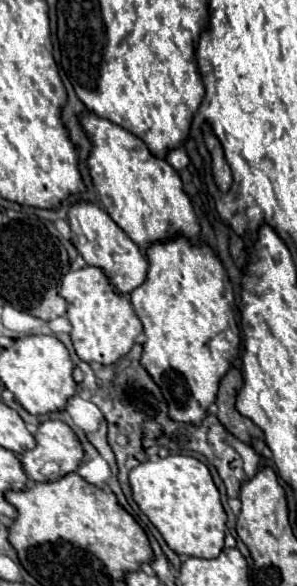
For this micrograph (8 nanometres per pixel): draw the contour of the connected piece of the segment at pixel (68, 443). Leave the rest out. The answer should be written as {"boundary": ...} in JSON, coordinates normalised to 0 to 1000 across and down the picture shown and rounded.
{"boundary":[[[152,718],[125,729],[118,739],[118,753],[125,759],[98,770],[77,770],[64,776],[64,787],[91,807],[98,817],[111,821],[178,821],[178,817],[205,817],[212,811],[253,804],[273,790],[279,780],[279,763],[259,753],[253,739],[232,732],[232,725],[219,725],[212,718]]]}

